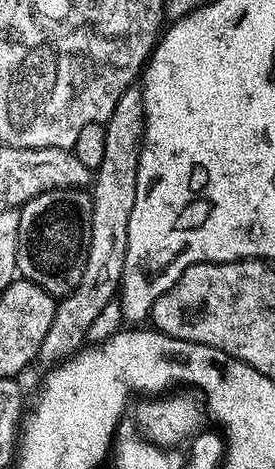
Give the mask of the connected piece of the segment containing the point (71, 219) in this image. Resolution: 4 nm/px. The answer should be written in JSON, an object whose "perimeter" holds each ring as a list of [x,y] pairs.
{"perimeter":[[[70,187],[41,193],[23,204],[21,214],[23,220],[19,230],[19,252],[17,253],[19,275],[41,285],[41,289],[45,289],[50,295],[62,297],[73,294],[81,285],[81,277],[85,277],[85,265],[89,261],[89,243],[93,237],[92,192]]]}

